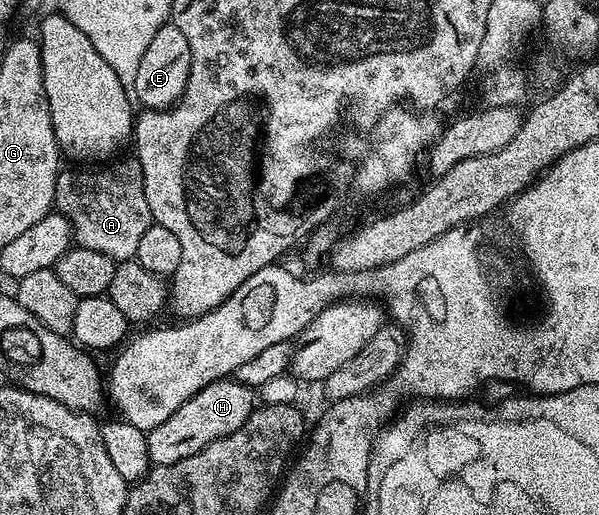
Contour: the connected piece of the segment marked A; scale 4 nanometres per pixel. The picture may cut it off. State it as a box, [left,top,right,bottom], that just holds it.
[54,159,152,262]

